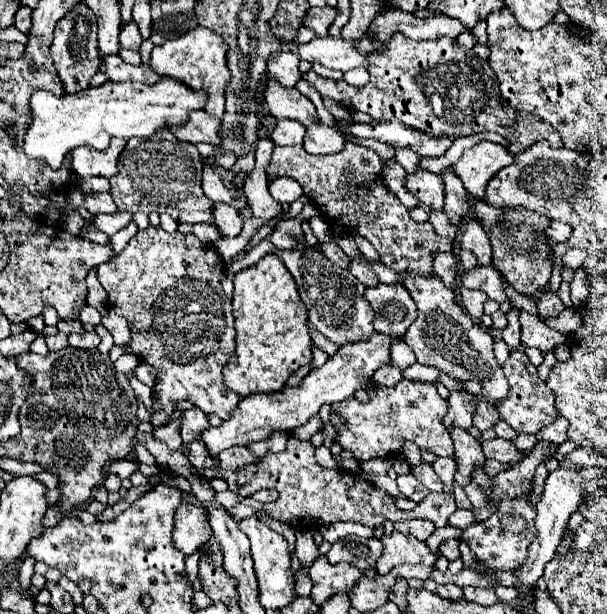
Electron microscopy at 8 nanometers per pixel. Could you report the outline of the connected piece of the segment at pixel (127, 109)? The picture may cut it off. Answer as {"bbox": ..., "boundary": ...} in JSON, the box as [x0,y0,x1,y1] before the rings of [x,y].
{"bbox":[23,77,207,169],"boundary":[[[163,77],[155,85],[107,81],[105,85],[91,87],[87,93],[77,93],[75,97],[55,97],[49,91],[35,91],[29,99],[31,123],[23,137],[23,151],[27,157],[45,161],[51,169],[61,169],[65,157],[75,147],[89,145],[103,151],[111,137],[149,137],[155,129],[165,129],[165,125],[183,125],[191,111],[203,109],[205,99],[207,95],[203,91],[187,89],[187,85],[171,81],[169,77]]]}

